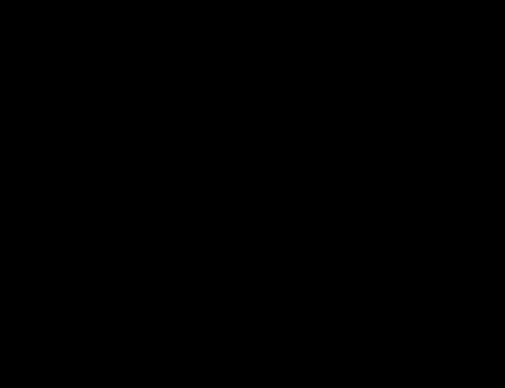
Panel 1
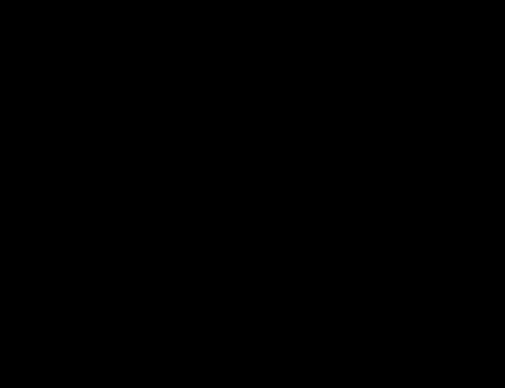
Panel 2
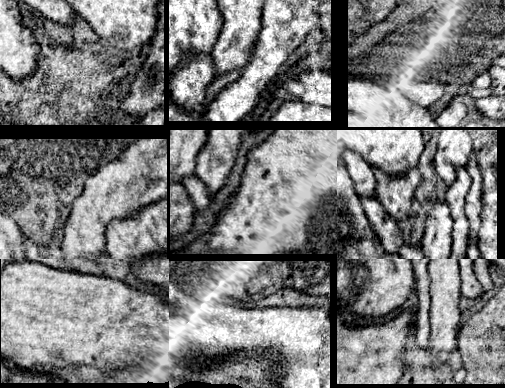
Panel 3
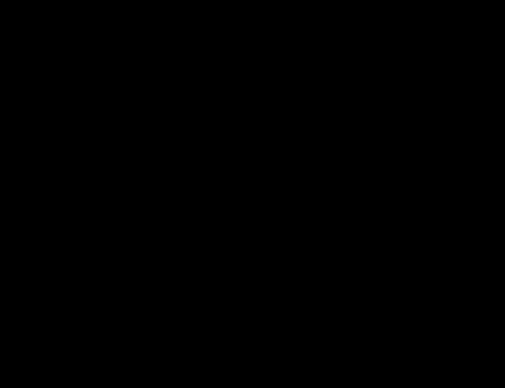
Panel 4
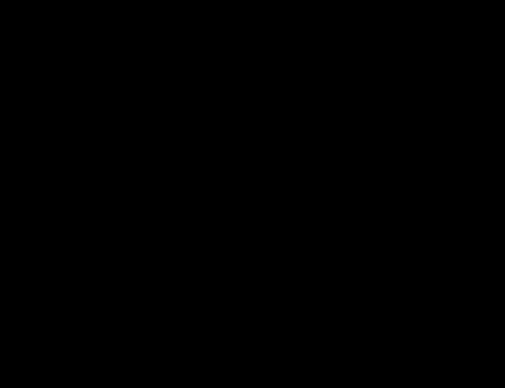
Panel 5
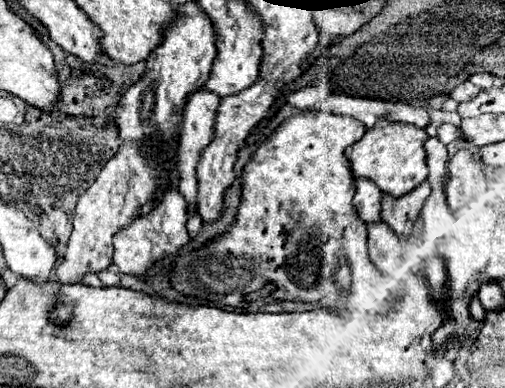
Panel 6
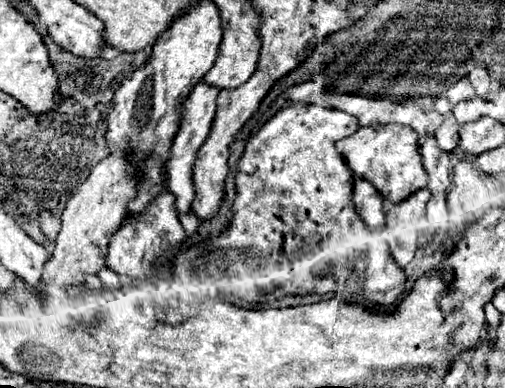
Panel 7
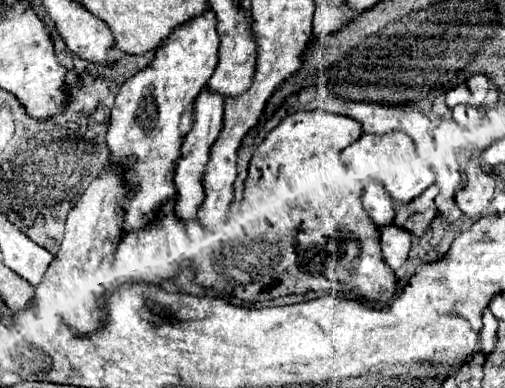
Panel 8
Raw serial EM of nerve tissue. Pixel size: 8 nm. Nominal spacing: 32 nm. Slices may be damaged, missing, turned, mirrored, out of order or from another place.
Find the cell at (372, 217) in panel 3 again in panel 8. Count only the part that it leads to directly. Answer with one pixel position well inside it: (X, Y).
(396, 243)

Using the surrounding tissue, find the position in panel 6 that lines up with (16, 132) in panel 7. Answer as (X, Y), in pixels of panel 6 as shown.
(24, 134)

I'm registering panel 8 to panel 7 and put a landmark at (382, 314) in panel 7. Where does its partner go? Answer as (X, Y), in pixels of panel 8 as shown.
(378, 314)

